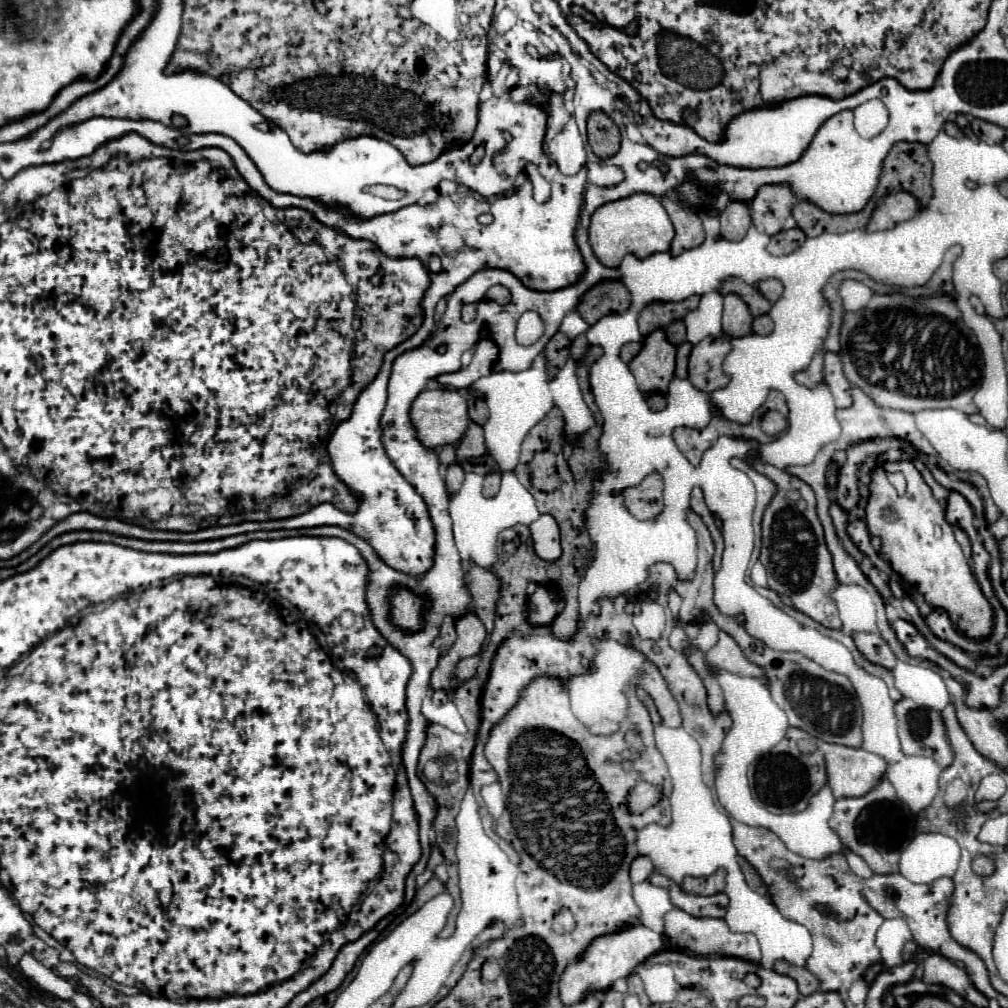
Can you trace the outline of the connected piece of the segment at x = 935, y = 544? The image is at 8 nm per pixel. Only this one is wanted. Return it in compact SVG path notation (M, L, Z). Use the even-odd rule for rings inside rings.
M911 461L883 463L871 471L865 523L869 533L881 539L881 551L891 563L893 571L897 571L911 585L919 587L931 607L945 609L951 621L971 639L989 635L993 627L993 609L981 593L969 563L955 541L953 525L945 519L945 509L933 497L929 485L923 481L921 473ZM895 471L901 471L907 479L907 493L903 497L897 495L895 487L887 479L887 473Z

